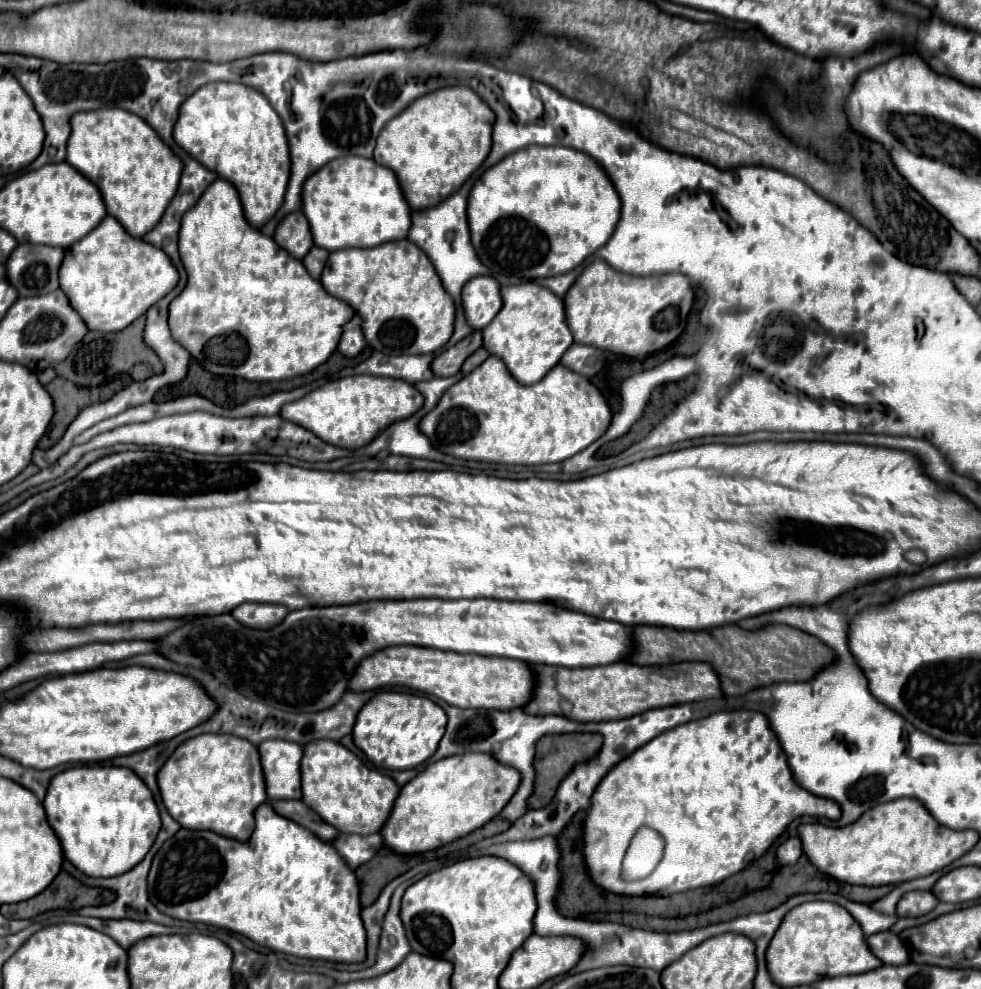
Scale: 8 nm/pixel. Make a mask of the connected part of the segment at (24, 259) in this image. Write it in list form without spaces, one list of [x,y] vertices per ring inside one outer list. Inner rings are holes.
[[[21,243],[7,259],[7,275],[19,297],[45,295],[59,287],[59,267],[65,251],[61,247],[43,247]]]

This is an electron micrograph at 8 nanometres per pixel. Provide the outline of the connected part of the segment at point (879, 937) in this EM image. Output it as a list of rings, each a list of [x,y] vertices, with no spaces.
[[[891,931],[875,933],[867,937],[867,943],[875,957],[879,957],[885,965],[905,965],[911,961],[909,947]]]

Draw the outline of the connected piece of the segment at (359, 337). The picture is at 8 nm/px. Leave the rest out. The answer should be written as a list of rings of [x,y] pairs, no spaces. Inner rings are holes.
[[[355,315],[345,327],[343,327],[343,337],[339,341],[339,351],[345,357],[355,357],[365,349],[365,335],[361,331],[361,317]]]

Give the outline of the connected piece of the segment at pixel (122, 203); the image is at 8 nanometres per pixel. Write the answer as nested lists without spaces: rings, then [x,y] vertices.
[[[99,109],[99,111],[83,111],[71,117],[71,137],[67,143],[67,163],[71,163],[79,173],[83,173],[89,181],[93,181],[107,205],[107,213],[115,217],[133,237],[143,237],[149,233],[165,213],[165,203],[169,205],[183,171],[181,159],[159,139],[159,135],[139,119],[135,113],[127,113],[123,109]]]

